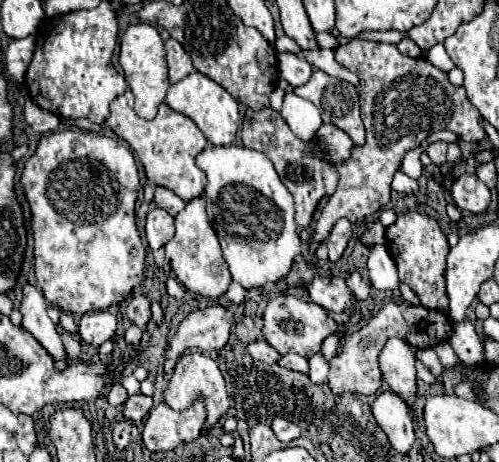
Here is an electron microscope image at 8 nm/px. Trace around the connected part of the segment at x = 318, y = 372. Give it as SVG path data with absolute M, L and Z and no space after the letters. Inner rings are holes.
M315 353L313 357L309 357L309 379L313 383L325 383L329 375L329 363L323 357L323 353Z

